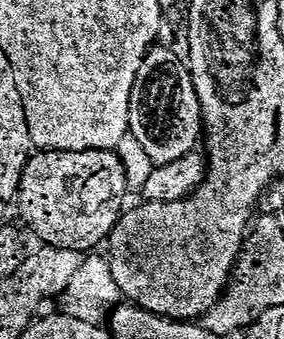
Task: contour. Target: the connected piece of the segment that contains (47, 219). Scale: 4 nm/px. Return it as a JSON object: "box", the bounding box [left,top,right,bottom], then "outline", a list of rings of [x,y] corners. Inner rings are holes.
{"box":[18,150,128,252],"outline":[[[45,150],[28,159],[18,191],[20,214],[44,246],[92,252],[111,239],[128,190],[128,174],[118,155],[116,150]]]}

